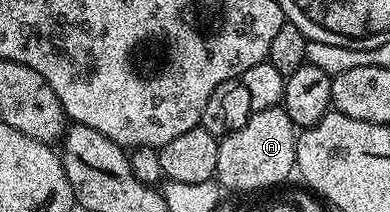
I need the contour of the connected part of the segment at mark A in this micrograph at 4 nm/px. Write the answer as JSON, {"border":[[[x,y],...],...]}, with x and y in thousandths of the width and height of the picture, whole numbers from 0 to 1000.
{"border":[[[713,500],[649,528],[633,557],[633,594],[623,613],[603,613],[590,642],[569,642],[562,660],[562,764],[556,769],[554,854],[569,892],[600,887],[608,906],[649,906],[656,887],[690,887],[697,868],[721,868],[756,811],[762,769],[764,608],[754,604],[746,557],[728,505]]]}

